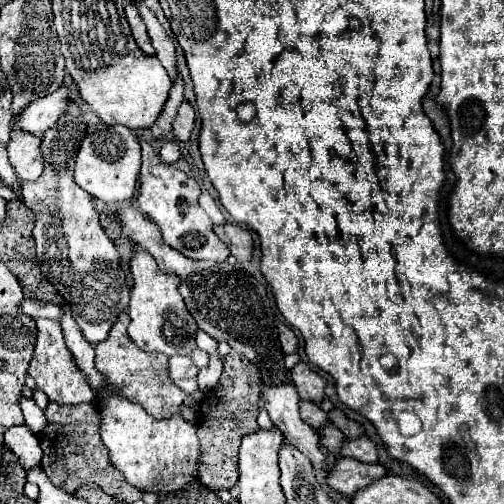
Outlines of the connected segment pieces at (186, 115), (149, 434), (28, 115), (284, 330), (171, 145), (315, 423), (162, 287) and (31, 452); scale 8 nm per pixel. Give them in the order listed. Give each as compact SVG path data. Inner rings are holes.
M184 101L178 109L178 117L174 121L174 133L178 137L178 141L182 143L188 143L190 141L190 135L194 131L194 123L196 123L196 115L194 115L194 109L190 107L188 101Z
M66 311L66 317L62 317L60 325L64 329L66 345L70 347L82 371L88 375L88 383L96 393L94 401L104 403L104 407L100 409L100 421L102 421L100 435L110 453L112 465L122 473L126 483L140 491L148 491L156 495L172 495L200 481L198 473L200 473L202 451L200 451L200 441L196 437L196 425L186 421L182 415L156 421L154 417L146 415L146 411L140 405L130 403L120 393L112 389L102 389L104 377L94 367L94 349L78 329L78 323L70 315L70 311Z
M62 87L56 93L32 101L18 117L14 117L14 125L28 133L42 135L46 129L50 129L50 125L58 121L62 109L66 109L66 97L70 97L70 91Z
M288 325L278 327L278 339L280 339L280 345L282 345L284 353L296 353L298 351L298 339Z
M162 141L162 147L160 147L158 155L160 155L162 163L172 165L172 163L176 163L180 159L180 149L178 149L178 145L174 141Z
M300 401L300 413L302 413L302 419L314 429L322 429L322 425L330 425L328 415L320 409L320 405L312 401Z
M134 253L130 261L130 271L134 277L134 287L130 291L130 325L128 335L130 339L148 353L162 353L162 355L190 355L196 349L194 337L198 325L194 317L188 313L180 293L178 293L178 279L162 273L158 263L148 253Z
M24 425L10 427L4 433L4 443L18 457L18 461L24 469L38 465L42 459L42 449L40 449L38 437L34 433L30 433L30 429L26 429Z

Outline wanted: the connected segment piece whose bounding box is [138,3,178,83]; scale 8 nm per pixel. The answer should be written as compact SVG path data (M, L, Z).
M144 3L138 5L140 9L140 15L148 27L148 35L152 39L152 45L156 49L156 57L160 59L160 63L164 65L164 69L168 71L172 83L176 83L176 77L178 77L178 71L176 71L176 53L174 53L174 45L170 41L170 37L164 33L160 21L154 17L154 13L150 9L144 7Z

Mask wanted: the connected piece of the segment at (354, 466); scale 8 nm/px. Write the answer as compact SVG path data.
M344 457L330 469L328 485L346 497L352 497L356 491L368 487L370 483L386 475L388 475L388 467L380 463L362 463L352 457Z

